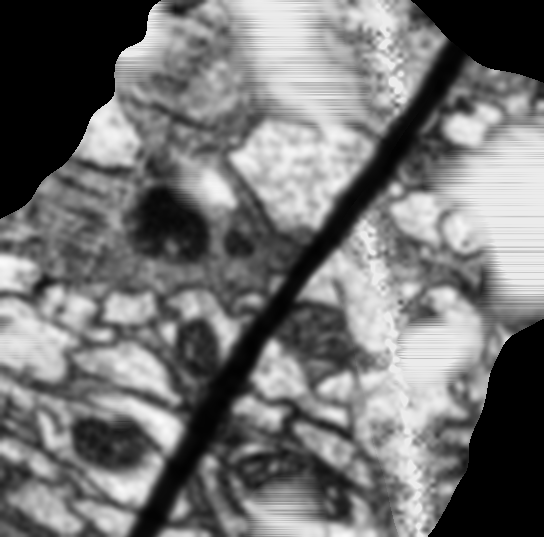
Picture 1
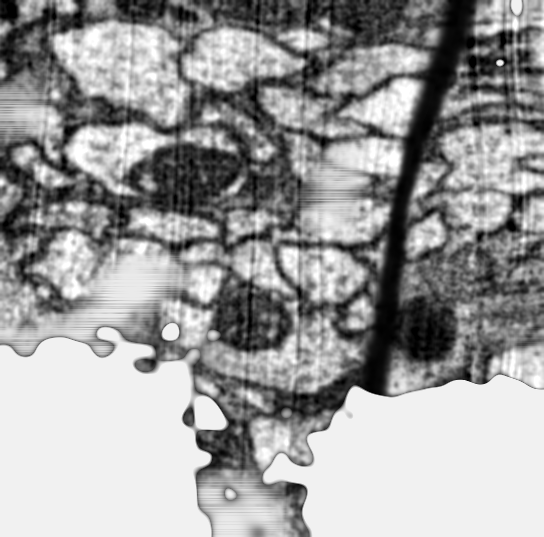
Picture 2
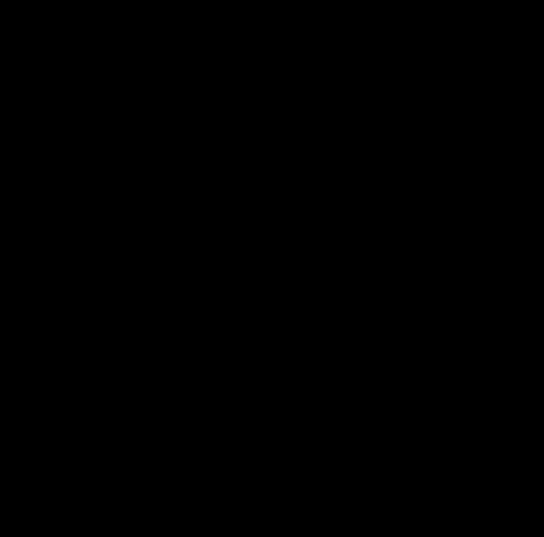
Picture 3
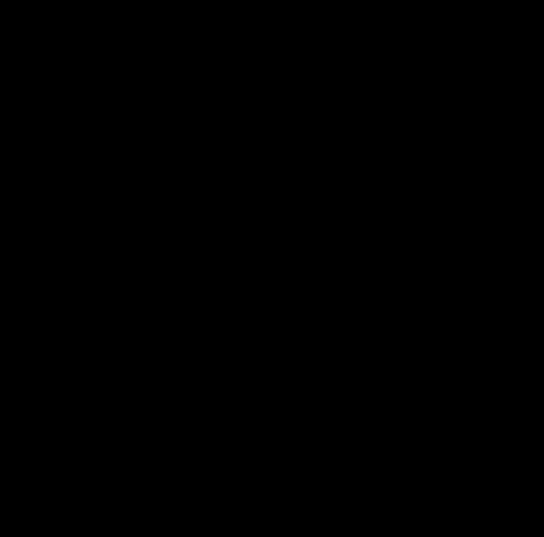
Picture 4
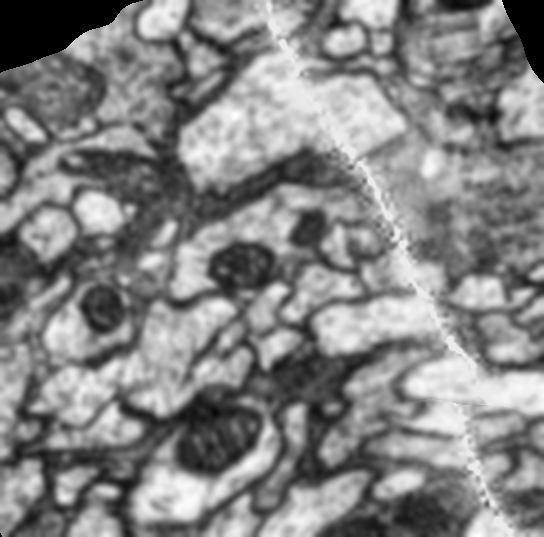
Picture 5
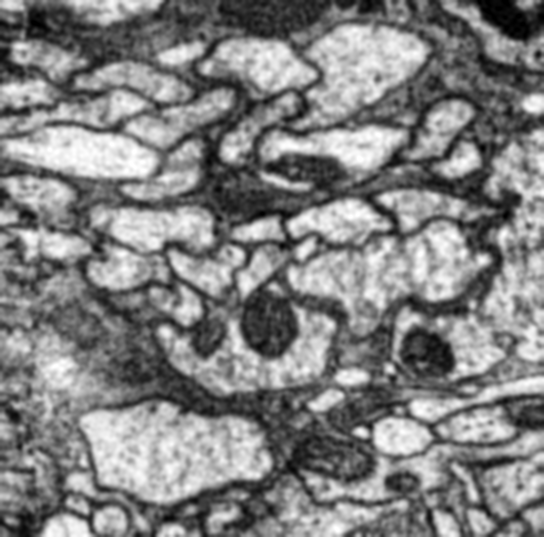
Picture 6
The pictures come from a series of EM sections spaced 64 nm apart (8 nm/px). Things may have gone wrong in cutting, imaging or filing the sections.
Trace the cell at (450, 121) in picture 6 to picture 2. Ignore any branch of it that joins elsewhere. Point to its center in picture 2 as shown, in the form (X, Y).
(44, 123)

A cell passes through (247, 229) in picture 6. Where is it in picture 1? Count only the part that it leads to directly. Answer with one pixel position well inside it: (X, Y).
(259, 413)

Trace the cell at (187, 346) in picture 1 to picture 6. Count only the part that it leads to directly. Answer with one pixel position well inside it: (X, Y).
(118, 270)

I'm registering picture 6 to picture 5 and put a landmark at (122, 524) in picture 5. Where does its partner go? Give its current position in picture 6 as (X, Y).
(433, 122)

